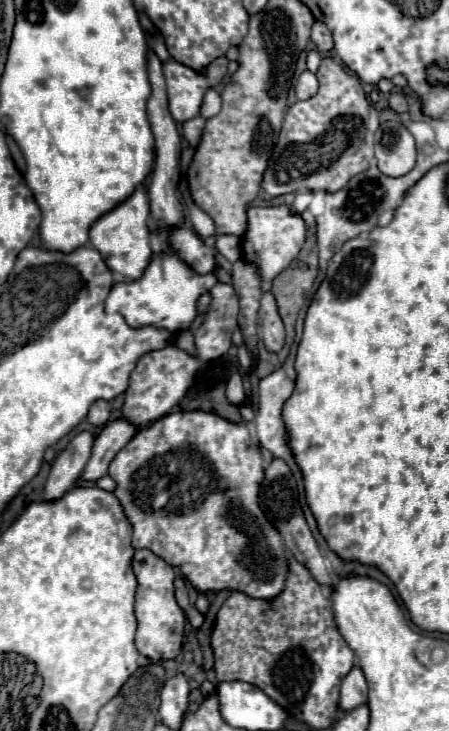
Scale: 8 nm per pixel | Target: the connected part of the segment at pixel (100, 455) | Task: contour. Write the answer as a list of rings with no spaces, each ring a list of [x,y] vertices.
[[[126,417],[106,423],[94,441],[92,457],[90,457],[82,477],[90,479],[90,481],[104,477],[108,473],[108,465],[114,459],[114,455],[136,435],[136,431],[138,431],[138,425],[130,425],[130,421],[126,421]]]

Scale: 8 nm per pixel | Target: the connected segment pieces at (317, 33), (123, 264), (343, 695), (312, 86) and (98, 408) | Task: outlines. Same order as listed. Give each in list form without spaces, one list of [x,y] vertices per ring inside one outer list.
[[[316,21],[312,25],[312,37],[310,37],[312,45],[318,49],[318,51],[330,51],[334,47],[334,41],[332,41],[332,33],[330,29],[322,23],[322,21]]]
[[[138,187],[126,201],[122,201],[118,207],[102,215],[92,227],[90,227],[90,243],[96,251],[100,251],[106,267],[114,271],[118,277],[126,279],[138,279],[144,271],[144,267],[150,261],[152,249],[148,245],[150,227],[148,227],[148,195],[144,187]]]
[[[354,667],[342,681],[340,689],[340,709],[350,711],[356,709],[358,705],[364,705],[368,697],[368,685],[366,679],[360,671],[360,667]]]
[[[304,71],[296,81],[296,97],[298,99],[310,99],[318,91],[316,75],[310,71]]]
[[[98,399],[92,407],[90,407],[90,413],[88,413],[88,421],[92,425],[104,425],[110,417],[110,409],[108,409],[108,401],[102,401]]]

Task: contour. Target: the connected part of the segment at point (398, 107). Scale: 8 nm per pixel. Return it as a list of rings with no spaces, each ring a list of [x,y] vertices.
[[[398,91],[390,93],[388,105],[390,105],[390,109],[392,109],[392,111],[396,111],[396,113],[404,113],[404,111],[408,111],[408,103],[406,103],[406,97],[404,97],[402,93],[398,93]]]

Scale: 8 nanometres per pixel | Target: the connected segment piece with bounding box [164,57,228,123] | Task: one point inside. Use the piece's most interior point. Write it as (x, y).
(185, 88)

